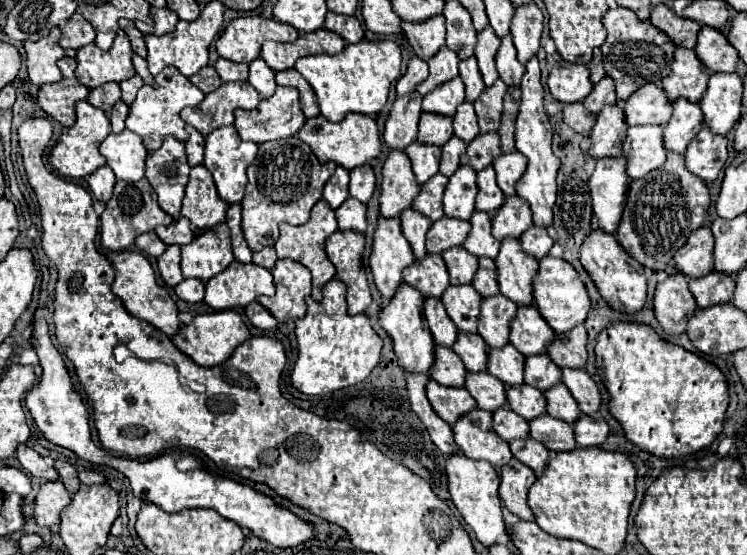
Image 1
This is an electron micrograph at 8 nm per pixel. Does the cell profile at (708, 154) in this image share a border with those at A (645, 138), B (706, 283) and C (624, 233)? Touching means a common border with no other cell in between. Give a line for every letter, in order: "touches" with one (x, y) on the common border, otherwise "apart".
A: apart
B: apart
C: touches (693, 174)

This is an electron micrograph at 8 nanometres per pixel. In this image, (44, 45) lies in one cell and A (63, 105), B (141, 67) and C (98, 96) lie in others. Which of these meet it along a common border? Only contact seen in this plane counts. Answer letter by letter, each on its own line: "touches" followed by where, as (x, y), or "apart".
A: touches (51, 82)
B: apart
C: apart

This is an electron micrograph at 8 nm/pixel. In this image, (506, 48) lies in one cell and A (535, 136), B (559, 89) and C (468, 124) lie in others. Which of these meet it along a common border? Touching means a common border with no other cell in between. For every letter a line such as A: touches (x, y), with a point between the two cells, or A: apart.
A: touches (523, 75)
B: apart
C: apart

